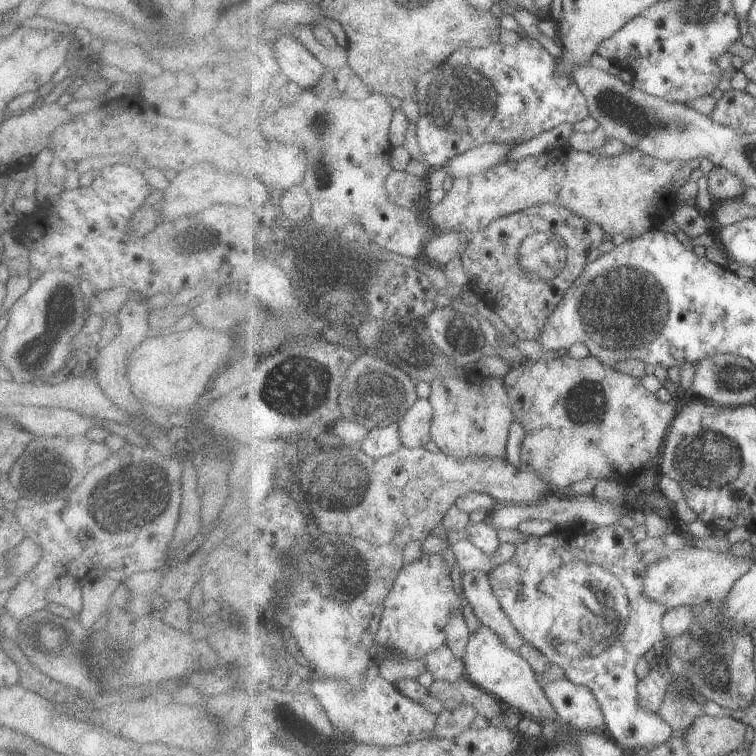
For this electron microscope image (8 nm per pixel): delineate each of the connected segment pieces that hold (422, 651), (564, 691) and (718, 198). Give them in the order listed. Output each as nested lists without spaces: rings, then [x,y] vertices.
[[[424,554],[406,566],[387,599],[378,642],[397,653],[402,652],[408,659],[422,659],[432,650],[443,647],[448,638],[447,628],[452,628],[455,615],[463,616],[460,596],[454,590],[450,573],[440,554]]]
[[[568,678],[552,683],[546,681],[543,686],[547,696],[554,704],[556,711],[562,716],[563,720],[578,728],[582,732],[597,732],[606,730],[606,718],[602,706],[599,704],[596,694],[586,686],[576,685]]]
[[[720,166],[709,173],[708,185],[715,207],[726,200],[742,199],[747,186],[738,172]]]

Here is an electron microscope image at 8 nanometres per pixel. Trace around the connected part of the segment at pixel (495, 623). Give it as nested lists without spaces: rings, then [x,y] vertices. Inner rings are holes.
[[[477,571],[463,578],[465,594],[475,610],[475,615],[486,625],[494,628],[495,632],[506,640],[506,644],[520,652],[527,640],[503,610],[500,598],[495,594],[490,574]]]

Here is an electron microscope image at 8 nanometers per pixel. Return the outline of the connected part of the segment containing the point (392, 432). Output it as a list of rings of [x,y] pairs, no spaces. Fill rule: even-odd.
[[[392,424],[388,427],[371,427],[369,436],[362,442],[361,446],[373,458],[395,454],[404,446],[400,433],[400,424]]]

